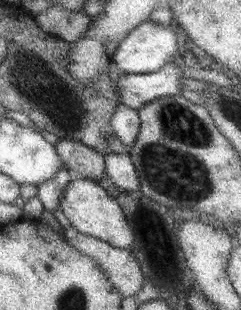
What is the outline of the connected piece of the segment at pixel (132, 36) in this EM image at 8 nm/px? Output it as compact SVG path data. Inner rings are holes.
M148 21L132 29L128 36L119 42L118 48L109 56L109 60L124 73L151 74L176 60L175 55L178 56L181 47L172 26L162 26Z

